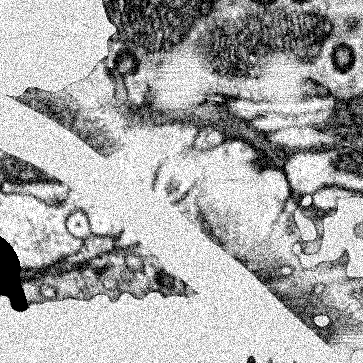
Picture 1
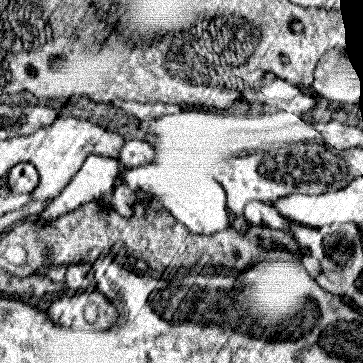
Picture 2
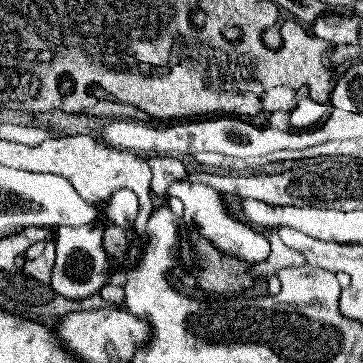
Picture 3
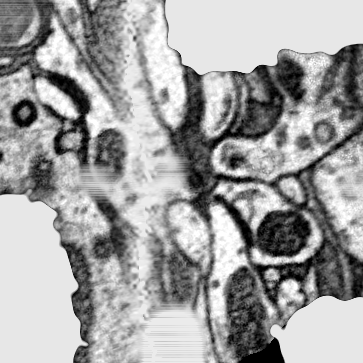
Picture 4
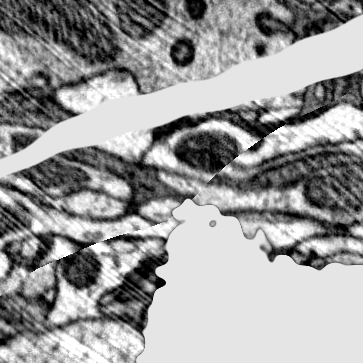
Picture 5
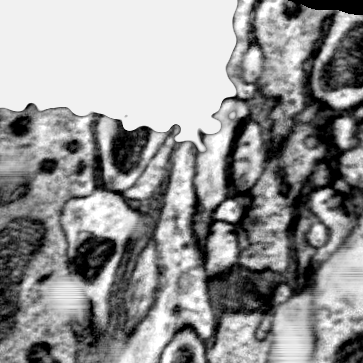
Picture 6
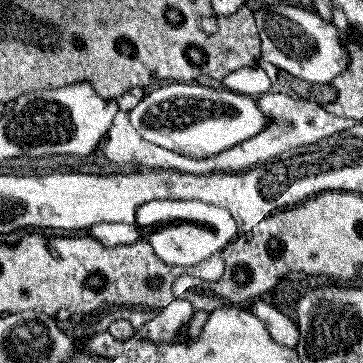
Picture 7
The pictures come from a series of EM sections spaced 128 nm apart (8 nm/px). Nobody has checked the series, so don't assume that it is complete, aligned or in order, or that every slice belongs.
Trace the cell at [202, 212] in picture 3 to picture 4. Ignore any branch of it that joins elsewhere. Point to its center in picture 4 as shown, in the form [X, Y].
[219, 105]

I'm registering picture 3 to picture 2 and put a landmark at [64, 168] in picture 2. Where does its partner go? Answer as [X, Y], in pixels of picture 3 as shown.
[98, 181]

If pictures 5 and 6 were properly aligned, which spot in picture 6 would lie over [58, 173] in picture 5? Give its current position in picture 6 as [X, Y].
[140, 291]

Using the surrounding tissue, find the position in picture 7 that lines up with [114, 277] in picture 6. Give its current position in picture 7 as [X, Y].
[34, 139]

